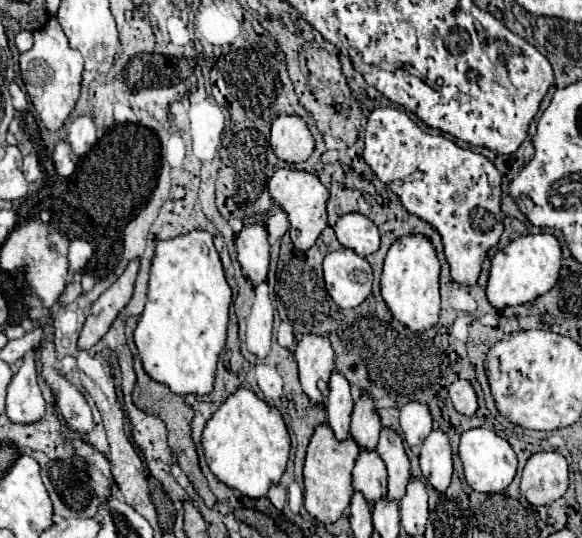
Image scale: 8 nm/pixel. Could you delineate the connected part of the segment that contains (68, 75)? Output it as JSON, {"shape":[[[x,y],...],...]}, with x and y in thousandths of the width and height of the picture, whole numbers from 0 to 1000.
{"shape":[[[84,33],[84,41],[57,59],[60,82],[53,93],[40,97],[33,104],[33,123],[36,123],[36,145],[43,152],[43,167],[70,216],[74,230],[84,242],[101,242],[122,204],[129,201],[129,190],[136,182],[136,164],[139,164],[139,138],[143,138],[143,108],[132,93],[122,93],[115,86],[115,71],[108,63],[105,45],[98,33]]]}

